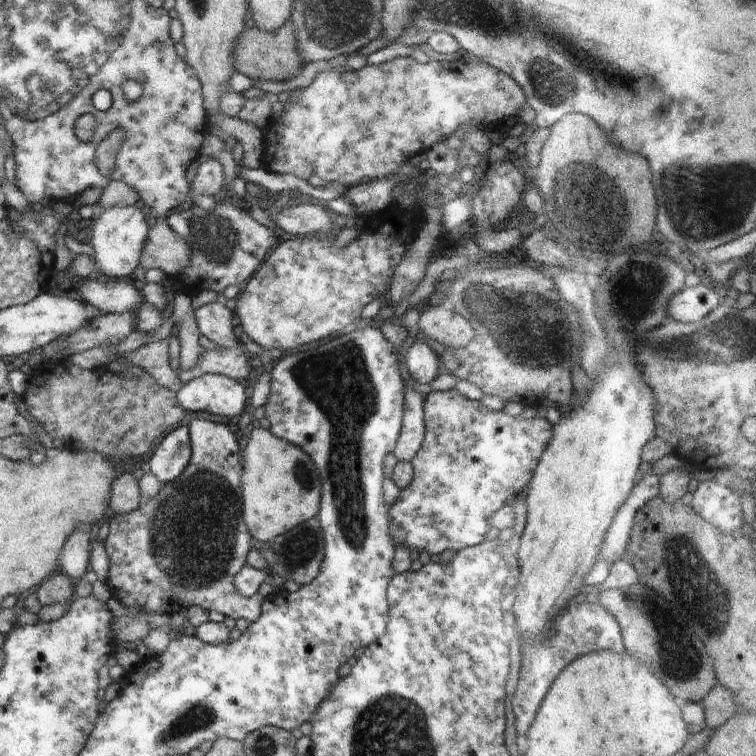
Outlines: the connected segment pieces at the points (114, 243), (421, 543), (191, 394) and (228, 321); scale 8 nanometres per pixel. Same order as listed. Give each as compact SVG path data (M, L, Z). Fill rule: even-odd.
M138 204L132 207L114 206L96 213L92 222L94 229L91 240L94 248L94 258L97 264L97 273L102 273L111 279L124 279L132 276L134 270L140 265L144 242L150 230L150 218L145 208Z
M450 389L447 391L431 391L424 398L424 428L425 437L422 441L420 450L416 452L416 456L411 460L413 466L414 476L412 482L404 488L396 499L396 502L389 504L388 514L390 515L390 538L394 542L394 548L398 546L405 546L409 552L413 550L420 554L420 551L425 551L430 556L442 554L446 550L454 550L460 552L464 548L476 546L485 541L485 535L491 528L491 523L487 522L487 518L492 518L492 514L496 514L500 508L510 504L517 497L523 496L529 488L532 475L538 466L540 454L544 452L546 444L550 442L552 436L552 424L544 418L524 418L524 416L513 417L508 415L505 411L490 411L480 401L467 399L464 395L460 394L458 390Z
M198 374L177 392L178 402L190 412L212 412L228 418L243 414L248 406L243 383L223 374Z
M207 303L195 309L195 318L200 334L212 340L223 349L234 348L239 344L235 333L235 316L225 304Z

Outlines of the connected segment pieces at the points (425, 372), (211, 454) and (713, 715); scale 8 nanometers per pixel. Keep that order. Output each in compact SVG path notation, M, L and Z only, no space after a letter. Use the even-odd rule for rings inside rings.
M414 340L411 342L403 353L406 360L406 367L414 381L422 386L430 386L436 380L436 377L441 373L439 370L440 358L430 349L426 342Z
M192 418L188 427L192 456L188 462L188 466L184 468L184 472L182 472L178 478L172 480L172 482L163 484L154 498L146 499L140 495L138 508L136 508L136 510L126 512L126 514L111 515L112 520L110 522L108 536L103 542L104 548L106 548L106 554L109 558L109 570L108 576L106 576L107 586L112 592L112 595L120 600L120 602L130 610L132 615L143 612L153 612L156 614L166 613L170 616L174 614L176 610L188 610L188 608L192 608L192 606L199 606L207 611L216 610L216 612L220 612L224 614L224 616L230 616L230 618L246 618L246 620L253 623L257 618L260 618L261 606L265 598L259 593L249 597L242 596L242 594L236 592L236 586L234 586L234 582L232 582L232 580L236 578L236 574L240 572L240 568L244 568L244 565L246 565L247 554L252 548L252 536L243 516L244 508L241 490L243 462L242 454L240 454L240 446L236 440L236 434L234 434L228 426L224 426L224 424L218 424L202 418Z
M716 684L704 700L699 702L704 708L704 714L706 718L706 724L708 729L716 730L718 726L722 726L732 714L734 714L734 702L732 702L732 696L730 692Z

